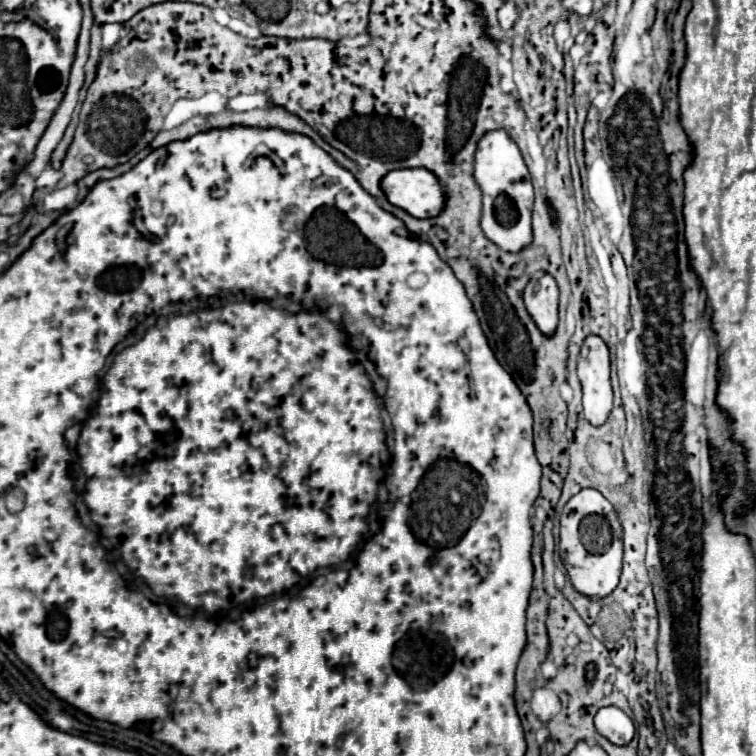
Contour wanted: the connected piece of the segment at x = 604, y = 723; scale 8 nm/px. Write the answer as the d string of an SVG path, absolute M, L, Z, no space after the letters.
M602 707L608 711L600 711L594 717L594 725L600 735L604 735L614 745L626 745L634 737L634 725L632 719L624 711L614 711L616 707Z

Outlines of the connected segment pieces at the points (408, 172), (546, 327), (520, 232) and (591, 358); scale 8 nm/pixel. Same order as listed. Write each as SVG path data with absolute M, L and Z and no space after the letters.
M396 169L382 177L386 199L416 219L436 217L444 207L438 179L426 169Z
M544 273L540 279L530 279L524 291L524 303L544 335L552 335L558 325L558 285L552 275Z
M494 129L484 133L484 137L478 141L474 179L482 189L484 197L482 209L484 235L504 251L520 251L522 247L526 247L532 241L530 213L534 205L534 189L522 153L508 131Z
M588 335L578 357L578 377L584 393L584 413L592 425L602 425L612 411L610 353L598 335Z

